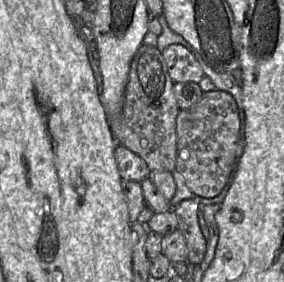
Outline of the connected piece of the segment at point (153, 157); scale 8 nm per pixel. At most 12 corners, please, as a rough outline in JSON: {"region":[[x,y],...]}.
{"region":[[162,53],[130,62],[117,145],[176,169],[178,107]]}

